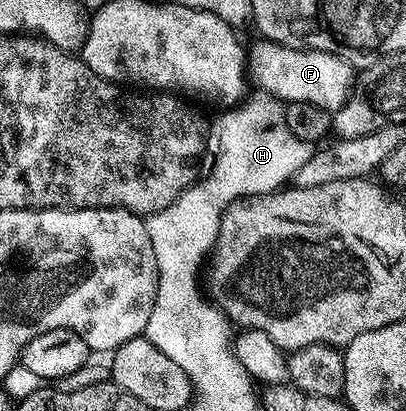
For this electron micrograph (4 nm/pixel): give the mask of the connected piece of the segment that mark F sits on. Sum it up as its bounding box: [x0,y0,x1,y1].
[248,40,356,112]

